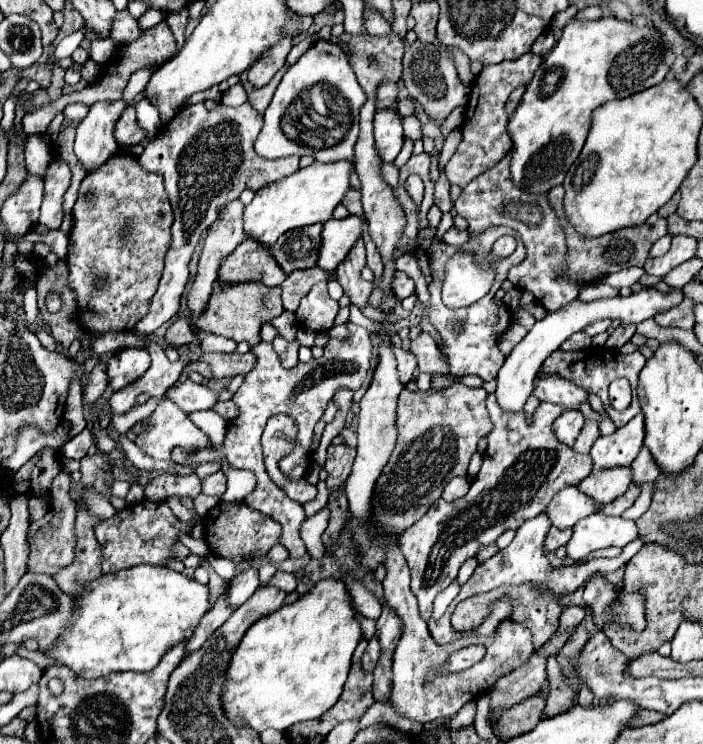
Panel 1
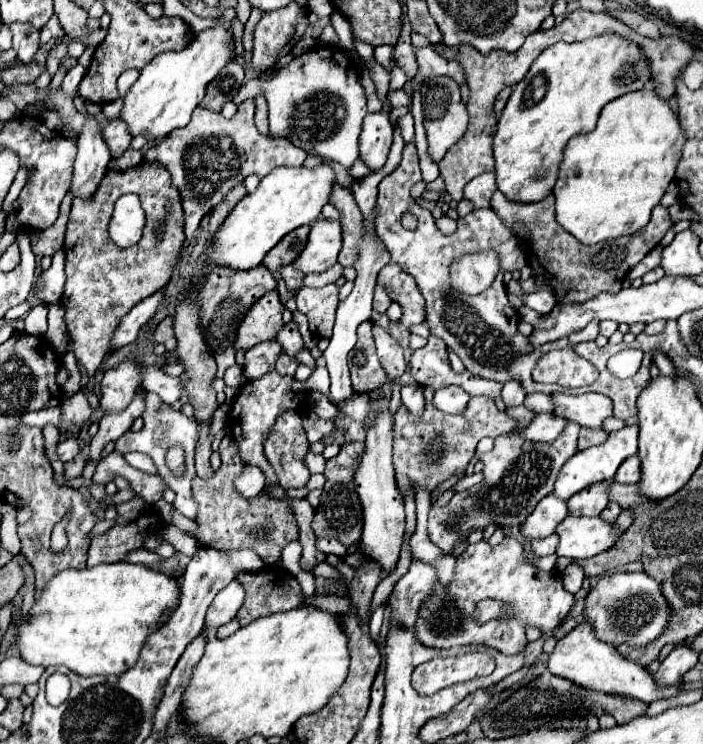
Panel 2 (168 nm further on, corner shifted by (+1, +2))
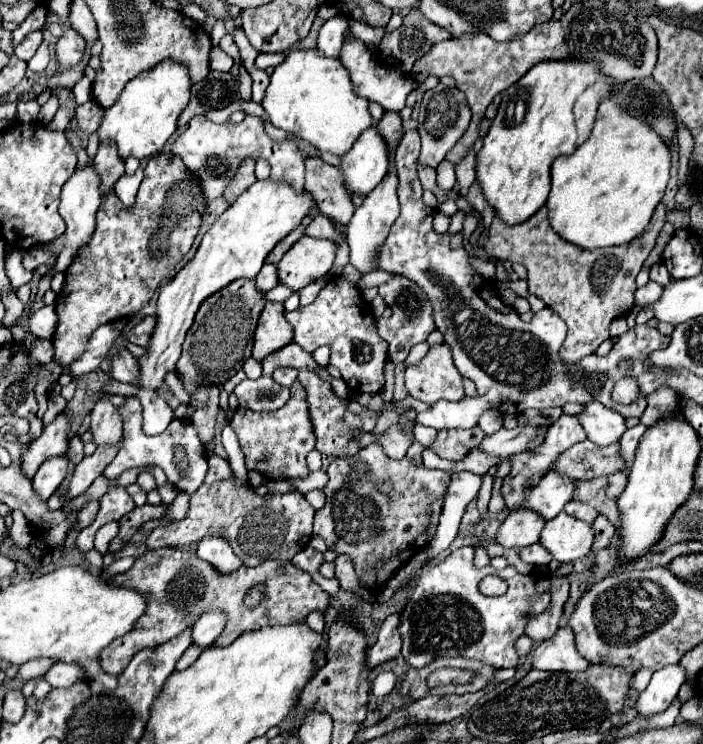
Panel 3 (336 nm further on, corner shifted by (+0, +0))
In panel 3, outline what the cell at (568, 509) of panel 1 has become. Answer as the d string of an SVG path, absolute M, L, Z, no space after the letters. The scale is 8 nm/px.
M514 511L496 531L496 543L502 547L526 547L538 543L544 519L534 511Z

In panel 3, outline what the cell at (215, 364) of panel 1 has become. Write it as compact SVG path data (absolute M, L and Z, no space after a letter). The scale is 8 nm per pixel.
M290 343L288 347L282 347L280 351L268 355L268 359L262 361L262 367L266 375L272 375L276 369L280 367L294 367L294 369L308 369L308 371L316 371L318 363L314 361L312 353L300 349L296 343Z

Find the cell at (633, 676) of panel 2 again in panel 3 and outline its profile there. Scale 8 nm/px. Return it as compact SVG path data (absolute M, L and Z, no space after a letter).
M560 627L554 637L542 641L532 651L532 669L540 671L586 671L588 661L574 649L572 631Z

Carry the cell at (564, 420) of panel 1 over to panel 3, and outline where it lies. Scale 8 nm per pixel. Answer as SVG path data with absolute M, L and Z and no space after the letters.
M516 427L516 429L500 429L494 435L486 435L480 443L480 451L492 455L492 457L508 457L514 453L526 451L526 445L530 439L534 439L536 427Z

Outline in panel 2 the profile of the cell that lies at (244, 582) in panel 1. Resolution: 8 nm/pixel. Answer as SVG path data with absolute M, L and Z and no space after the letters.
M233 579L213 599L213 603L211 603L209 611L207 611L205 623L213 625L213 627L221 627L221 625L229 623L237 615L237 611L243 605L243 601L245 601L245 587L237 579Z

